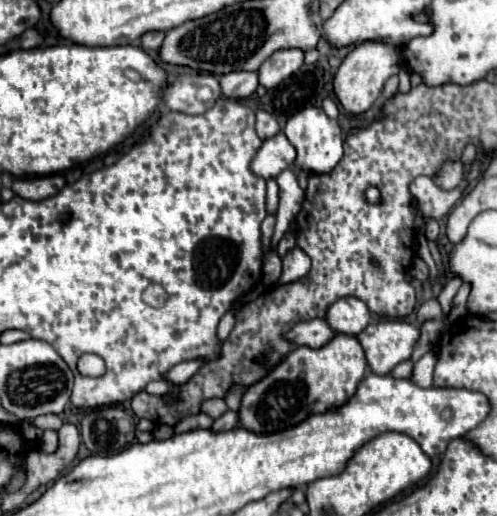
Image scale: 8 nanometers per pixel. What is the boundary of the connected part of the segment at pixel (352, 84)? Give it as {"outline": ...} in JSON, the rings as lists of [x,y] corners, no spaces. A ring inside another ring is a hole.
{"outline":[[[364,41],[360,45],[356,45],[344,57],[344,61],[340,63],[340,67],[334,75],[334,93],[348,113],[364,113],[374,105],[374,101],[382,93],[382,87],[384,87],[386,79],[396,75],[402,67],[402,57],[398,53],[400,53],[400,49],[392,47],[388,43]]]}

